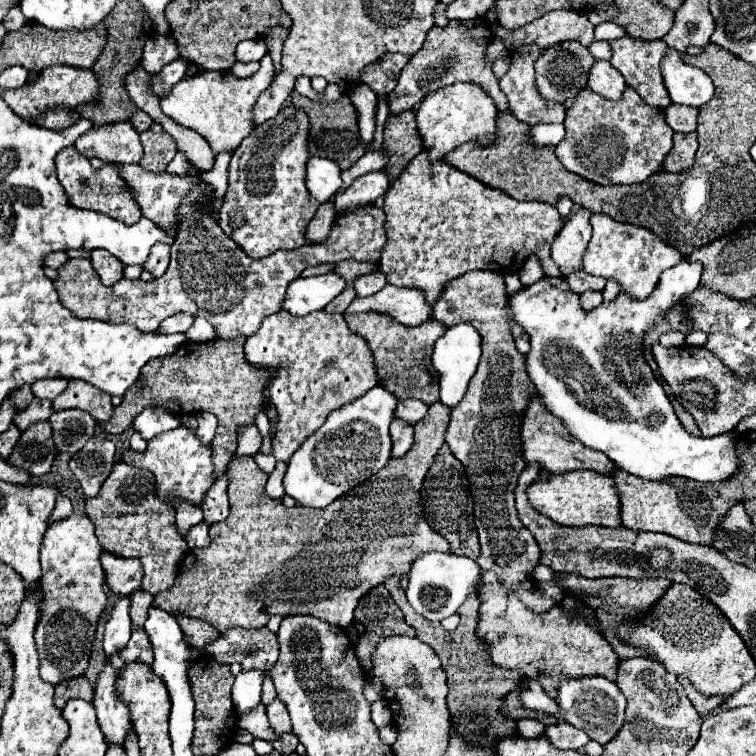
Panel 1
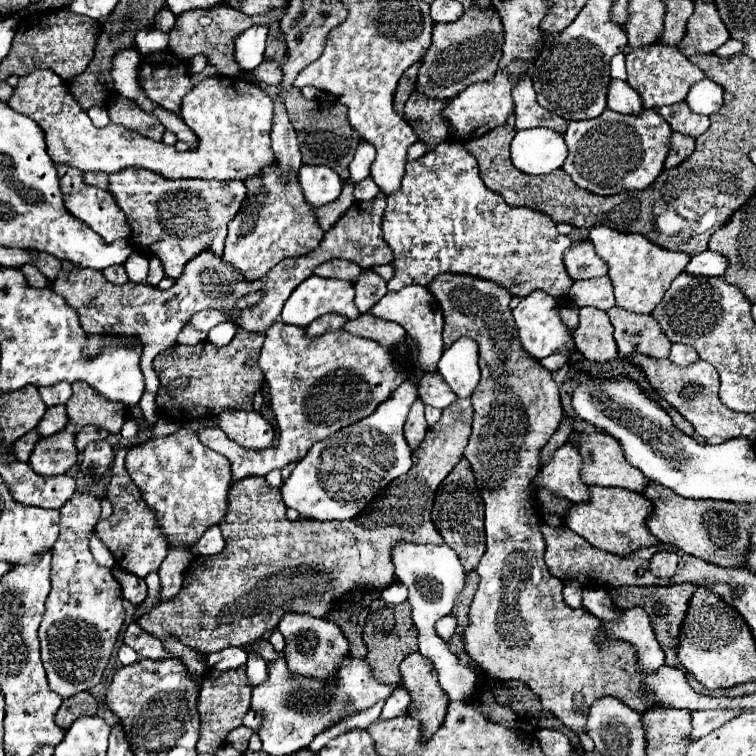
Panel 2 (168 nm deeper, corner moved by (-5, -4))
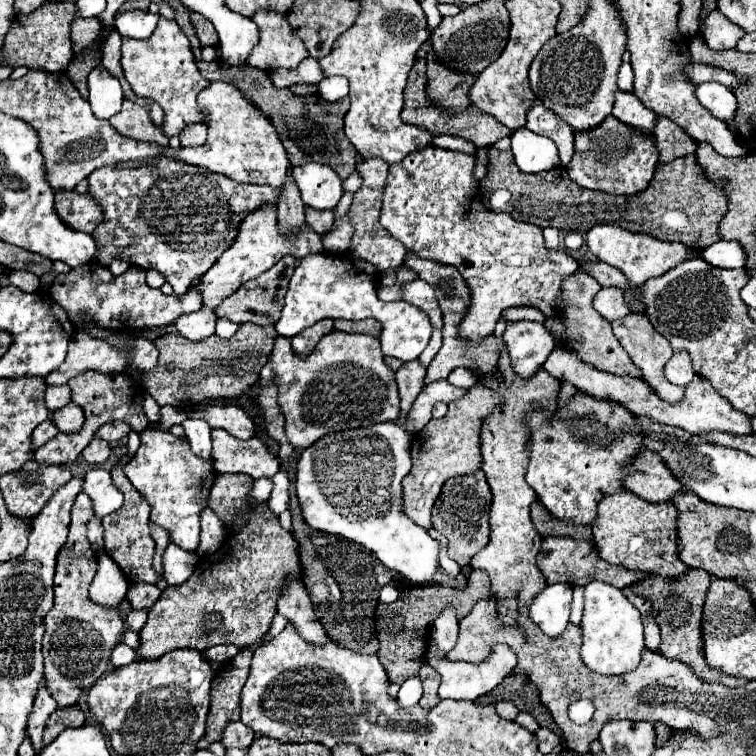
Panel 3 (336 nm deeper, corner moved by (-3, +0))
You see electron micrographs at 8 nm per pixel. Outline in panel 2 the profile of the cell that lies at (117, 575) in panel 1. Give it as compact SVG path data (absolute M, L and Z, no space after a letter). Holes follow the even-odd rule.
M118 566L112 568L112 574L114 574L114 578L120 582L120 586L122 586L122 596L124 596L126 600L130 600L134 606L144 602L144 596L146 596L146 592L148 592L148 588L146 588L146 584L144 584L144 578L138 578L138 576L134 576L134 574L126 572L126 570L120 570Z

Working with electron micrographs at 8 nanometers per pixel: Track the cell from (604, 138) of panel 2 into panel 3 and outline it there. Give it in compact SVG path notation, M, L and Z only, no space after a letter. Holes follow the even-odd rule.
M608 116L596 128L574 132L574 156L568 164L568 176L582 188L602 190L608 194L636 194L642 192L654 178L658 164L658 148L654 138L614 116Z

